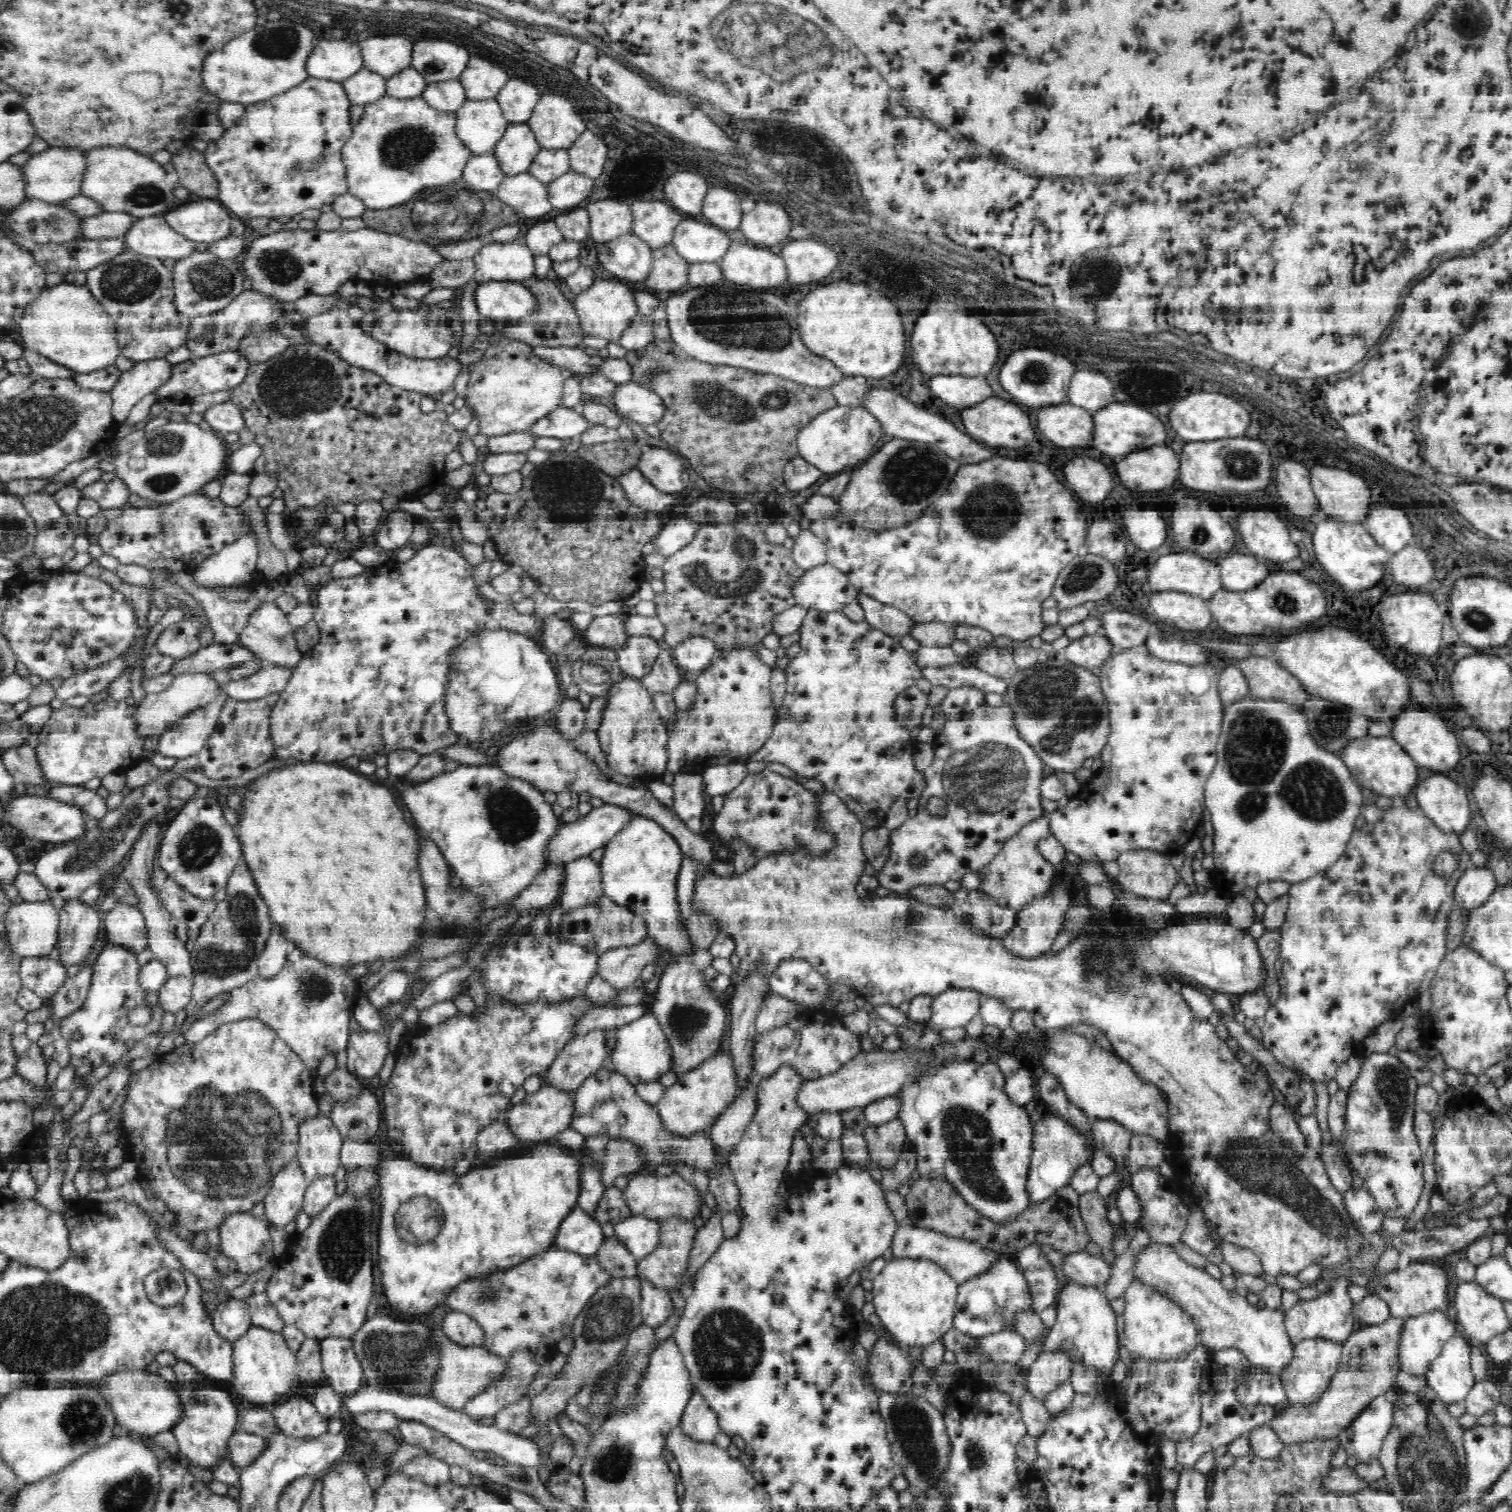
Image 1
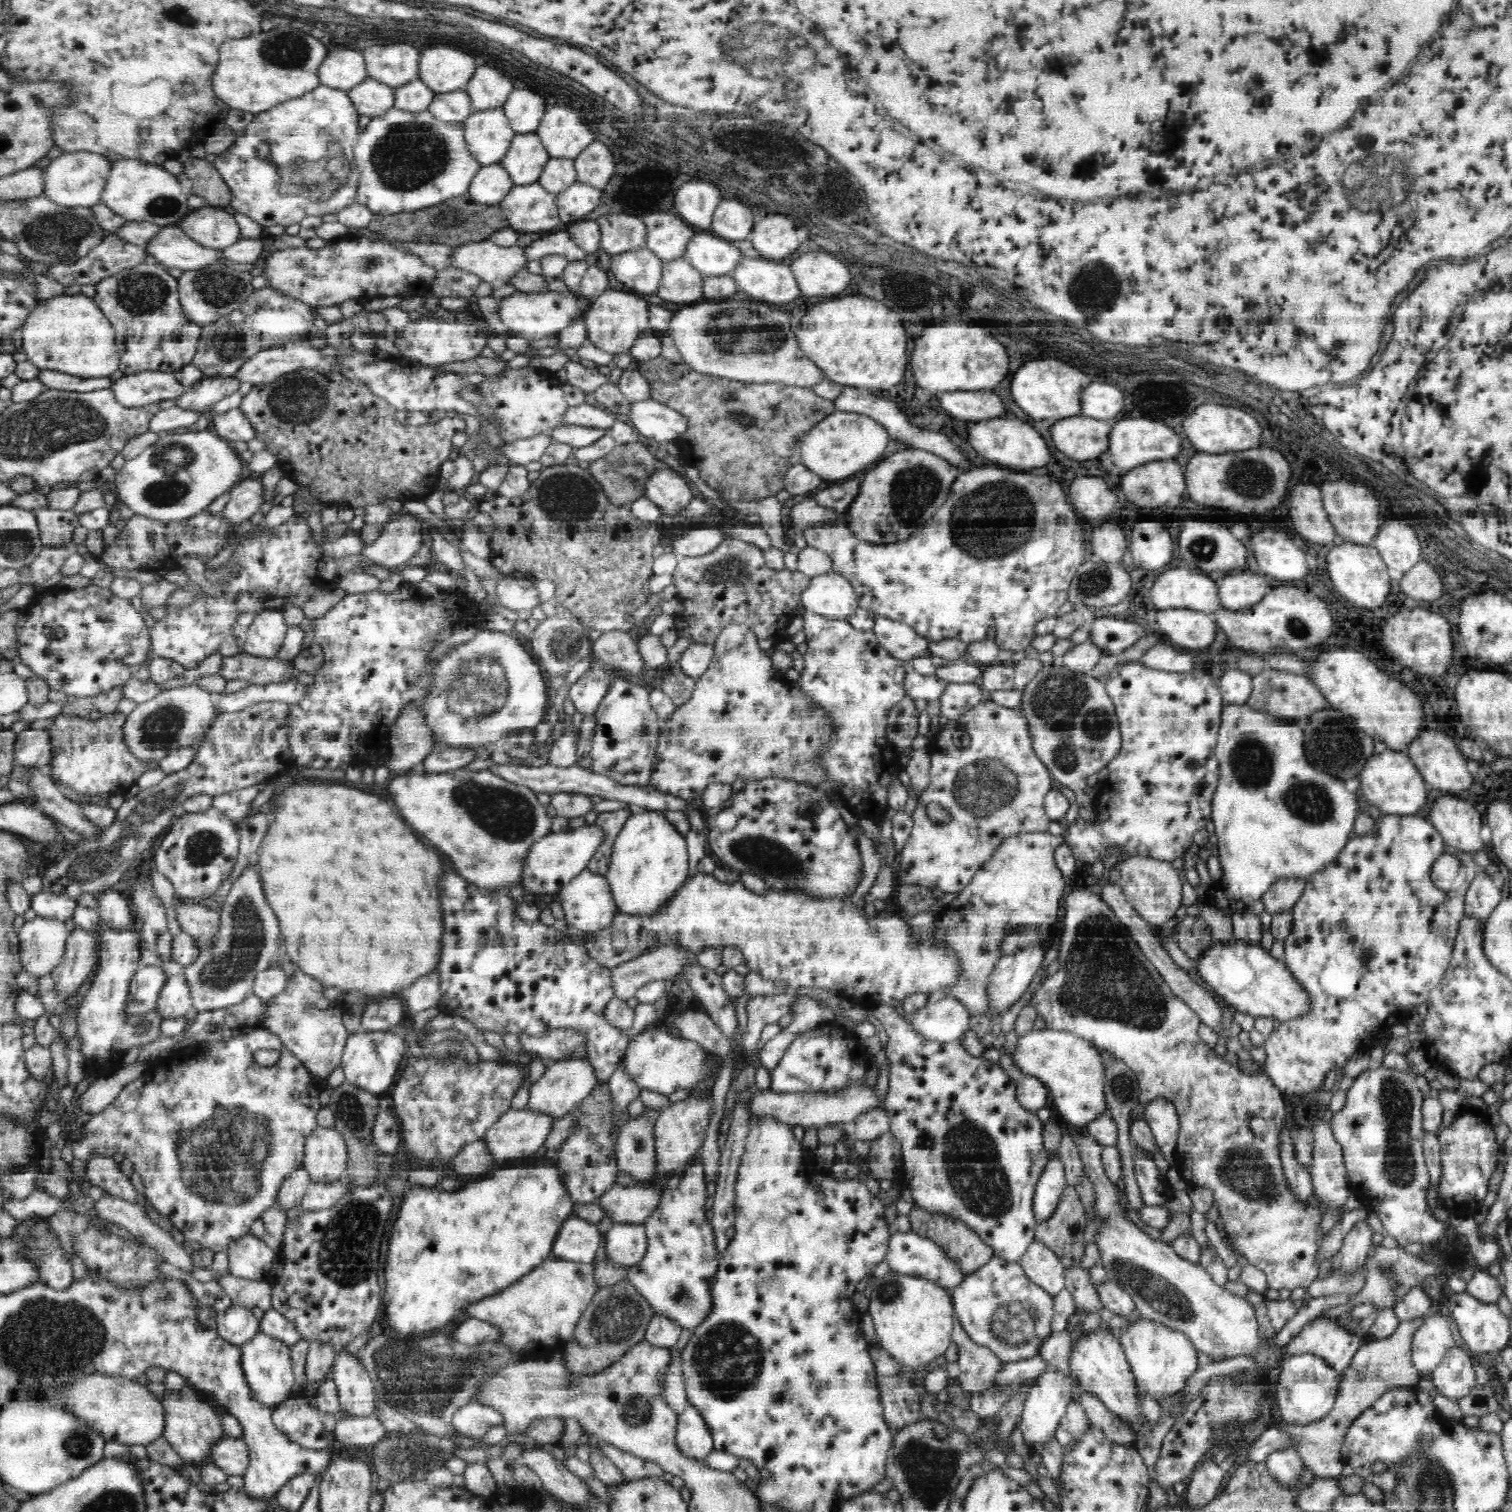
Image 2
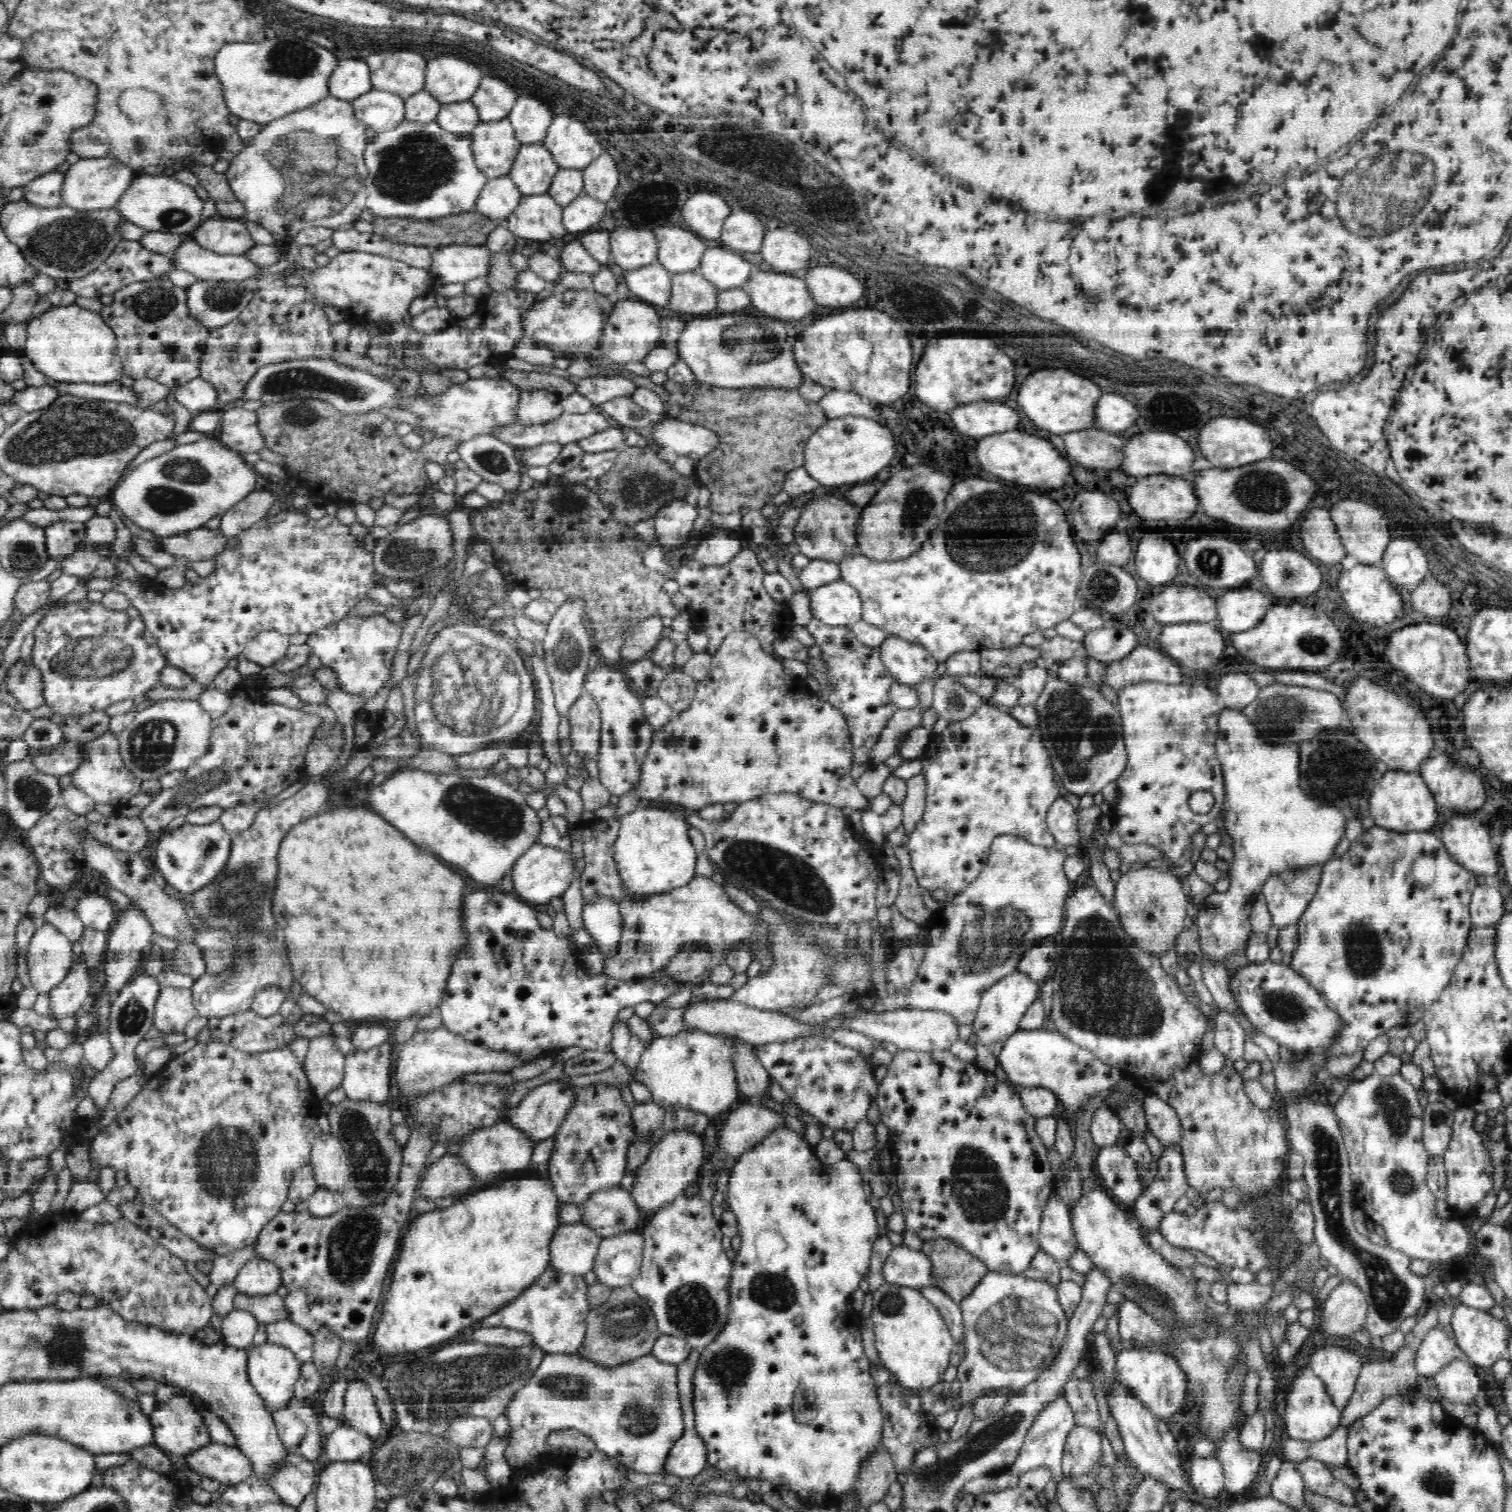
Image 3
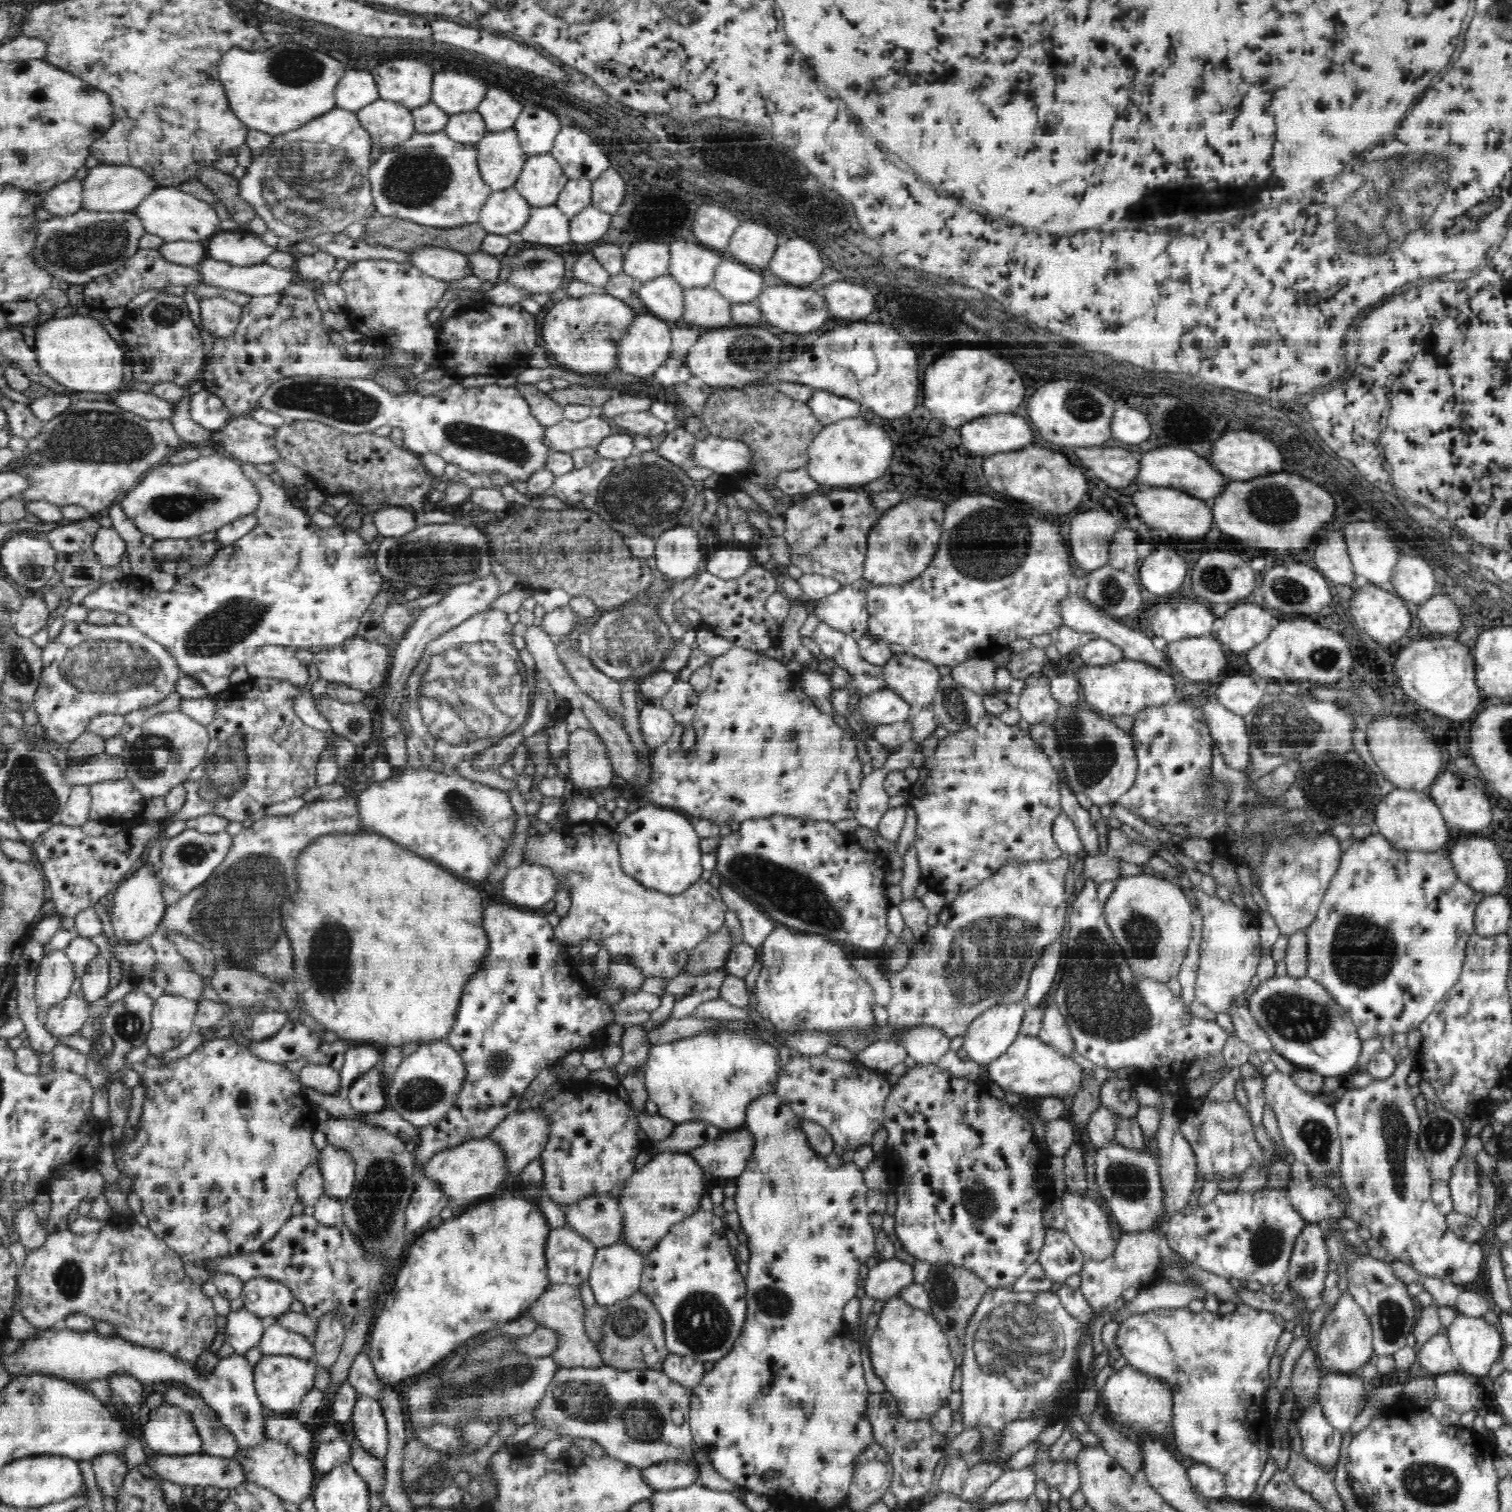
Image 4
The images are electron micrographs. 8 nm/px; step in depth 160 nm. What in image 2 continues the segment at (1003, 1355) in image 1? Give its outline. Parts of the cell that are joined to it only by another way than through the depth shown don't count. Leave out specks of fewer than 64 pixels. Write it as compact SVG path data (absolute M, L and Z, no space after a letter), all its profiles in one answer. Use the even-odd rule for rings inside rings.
M954 1314L952 1326L952 1341L958 1345L961 1369L956 1381L970 1396L982 1392L993 1385L996 1374L1002 1370L1000 1357L984 1345L973 1341L961 1327L960 1321Z

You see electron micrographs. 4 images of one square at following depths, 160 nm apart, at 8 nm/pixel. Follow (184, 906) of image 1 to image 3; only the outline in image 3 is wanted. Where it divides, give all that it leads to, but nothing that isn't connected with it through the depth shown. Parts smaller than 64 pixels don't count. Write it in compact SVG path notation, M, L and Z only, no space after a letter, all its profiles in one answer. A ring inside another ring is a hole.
M197 929L194 943L202 950L207 971L212 974L224 972L231 964L235 943L228 929Z

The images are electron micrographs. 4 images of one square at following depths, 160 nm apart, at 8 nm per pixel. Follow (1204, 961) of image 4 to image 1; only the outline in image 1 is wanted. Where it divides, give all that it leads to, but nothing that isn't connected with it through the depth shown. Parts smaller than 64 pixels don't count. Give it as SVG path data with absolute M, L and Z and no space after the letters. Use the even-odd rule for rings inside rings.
M1246 698L1223 706L1224 715L1222 731L1219 735L1215 753L1217 761L1213 771L1210 773L1210 780L1205 784L1205 808L1210 811L1211 821L1215 833L1213 835L1213 860L1214 869L1209 875L1208 884L1218 892L1218 895L1226 899L1226 904L1235 896L1243 896L1246 889L1254 889L1260 883L1272 881L1286 881L1297 883L1318 875L1334 864L1346 850L1348 841L1354 832L1354 821L1363 810L1363 794L1360 785L1353 780L1352 773L1341 759L1340 754L1332 753L1320 748L1314 738L1310 735L1306 715L1293 706L1282 700L1255 700Z

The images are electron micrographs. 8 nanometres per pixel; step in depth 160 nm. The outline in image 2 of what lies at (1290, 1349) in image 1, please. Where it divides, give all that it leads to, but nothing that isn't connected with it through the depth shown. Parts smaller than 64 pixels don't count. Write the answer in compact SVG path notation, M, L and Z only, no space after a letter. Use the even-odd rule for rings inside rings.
M1085 1128L1070 1129L1069 1134L1076 1142L1085 1174L1095 1187L1095 1208L1098 1214L1108 1216L1108 1224L1096 1236L1100 1246L1101 1264L1106 1271L1106 1279L1118 1284L1122 1291L1133 1298L1135 1308L1142 1317L1186 1335L1198 1352L1209 1357L1251 1356L1255 1366L1274 1368L1284 1357L1282 1348L1274 1345L1274 1337L1260 1338L1255 1307L1240 1295L1229 1294L1221 1288L1212 1276L1198 1262L1191 1263L1174 1252L1169 1243L1154 1240L1144 1234L1136 1224L1124 1218L1124 1206L1120 1206L1118 1196L1121 1186L1113 1184L1104 1171L1103 1146Z

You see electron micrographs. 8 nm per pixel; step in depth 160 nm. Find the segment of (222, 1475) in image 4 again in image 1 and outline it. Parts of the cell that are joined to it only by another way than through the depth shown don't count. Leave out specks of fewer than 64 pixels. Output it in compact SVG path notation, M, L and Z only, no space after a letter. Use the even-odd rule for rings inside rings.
M238 1427L228 1440L226 1458L234 1466L248 1467L262 1454L264 1448L266 1448L265 1438Z

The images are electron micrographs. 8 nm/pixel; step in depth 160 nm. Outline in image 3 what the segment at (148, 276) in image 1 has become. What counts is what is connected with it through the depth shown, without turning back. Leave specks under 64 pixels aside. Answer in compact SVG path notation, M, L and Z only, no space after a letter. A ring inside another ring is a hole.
M167 277L136 281L112 293L112 303L102 305L100 317L115 335L117 353L123 364L123 374L133 379L149 378L172 387L189 383L200 377L200 359L207 345L210 329L190 315L187 289L175 286Z

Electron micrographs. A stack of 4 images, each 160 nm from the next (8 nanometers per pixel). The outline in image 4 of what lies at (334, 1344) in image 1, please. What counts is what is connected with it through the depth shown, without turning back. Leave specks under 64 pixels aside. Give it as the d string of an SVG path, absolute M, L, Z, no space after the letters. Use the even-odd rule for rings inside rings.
M359 1396L352 1411L352 1424L352 1432L364 1450L383 1460L387 1453L389 1438L380 1401Z

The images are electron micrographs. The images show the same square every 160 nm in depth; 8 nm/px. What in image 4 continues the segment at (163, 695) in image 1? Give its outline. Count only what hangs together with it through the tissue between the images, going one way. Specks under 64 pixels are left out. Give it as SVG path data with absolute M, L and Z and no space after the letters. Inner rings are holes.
M166 712L148 718L146 722L130 728L124 737L121 752L127 779L141 794L148 798L165 798L178 783L189 781L190 772L205 759L210 736L207 726L203 726L184 714Z

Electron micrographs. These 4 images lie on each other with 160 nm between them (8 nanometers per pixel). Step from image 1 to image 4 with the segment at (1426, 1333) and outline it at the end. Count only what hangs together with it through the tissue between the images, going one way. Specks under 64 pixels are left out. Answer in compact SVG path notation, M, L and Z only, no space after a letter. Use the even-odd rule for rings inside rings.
M1438 1333L1431 1336L1420 1346L1418 1360L1423 1370L1439 1375L1445 1372L1459 1372L1459 1362L1456 1360L1448 1335Z

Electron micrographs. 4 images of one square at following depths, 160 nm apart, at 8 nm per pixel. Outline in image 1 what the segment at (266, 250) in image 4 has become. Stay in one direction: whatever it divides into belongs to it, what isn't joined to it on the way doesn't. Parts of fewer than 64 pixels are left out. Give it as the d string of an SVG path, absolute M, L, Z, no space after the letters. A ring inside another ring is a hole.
M194 196L163 218L174 231L202 247L230 235L233 220L218 200Z

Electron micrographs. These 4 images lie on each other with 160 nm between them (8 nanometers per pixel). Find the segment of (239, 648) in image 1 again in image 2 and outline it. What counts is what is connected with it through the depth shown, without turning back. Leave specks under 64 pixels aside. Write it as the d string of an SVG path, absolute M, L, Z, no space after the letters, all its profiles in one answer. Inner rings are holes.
M243 651L235 656L224 656L219 673L224 679L246 680L253 684L270 684L270 682L288 682L296 680L296 670L286 661L263 659Z

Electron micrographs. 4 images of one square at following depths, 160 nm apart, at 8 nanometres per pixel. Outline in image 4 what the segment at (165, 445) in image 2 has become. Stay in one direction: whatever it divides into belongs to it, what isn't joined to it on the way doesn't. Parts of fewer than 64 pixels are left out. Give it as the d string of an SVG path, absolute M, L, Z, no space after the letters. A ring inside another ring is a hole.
M217 449L211 455L200 455L188 464L164 463L154 468L132 491L120 498L119 505L140 532L150 534L156 540L162 540L192 539L208 531L216 532L220 527L254 513L260 501L258 487L242 471L241 464Z

